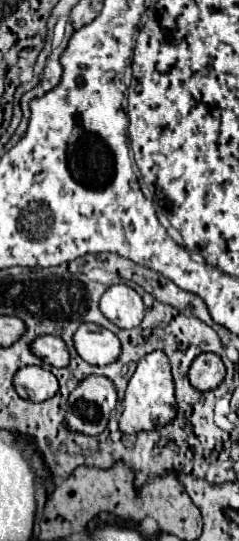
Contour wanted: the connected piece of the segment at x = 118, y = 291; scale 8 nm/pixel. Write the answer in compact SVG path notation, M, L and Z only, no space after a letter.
M125 283L109 287L101 297L101 313L113 321L117 327L131 329L137 327L143 319L145 307L143 299L135 289Z

